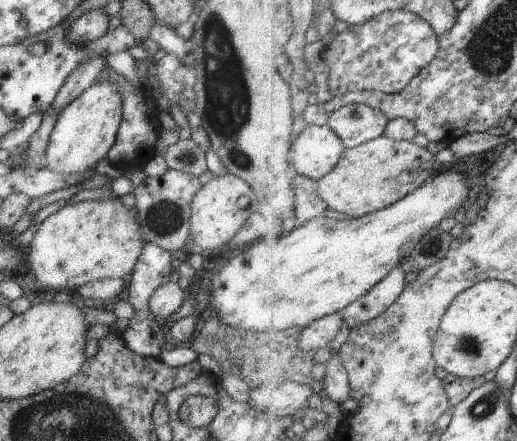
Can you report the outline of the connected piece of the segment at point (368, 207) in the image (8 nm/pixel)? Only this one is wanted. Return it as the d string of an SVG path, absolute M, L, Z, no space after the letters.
M379 137L359 147L346 148L332 173L319 180L319 195L328 209L359 218L380 211L415 193L431 177L437 157L413 141Z

